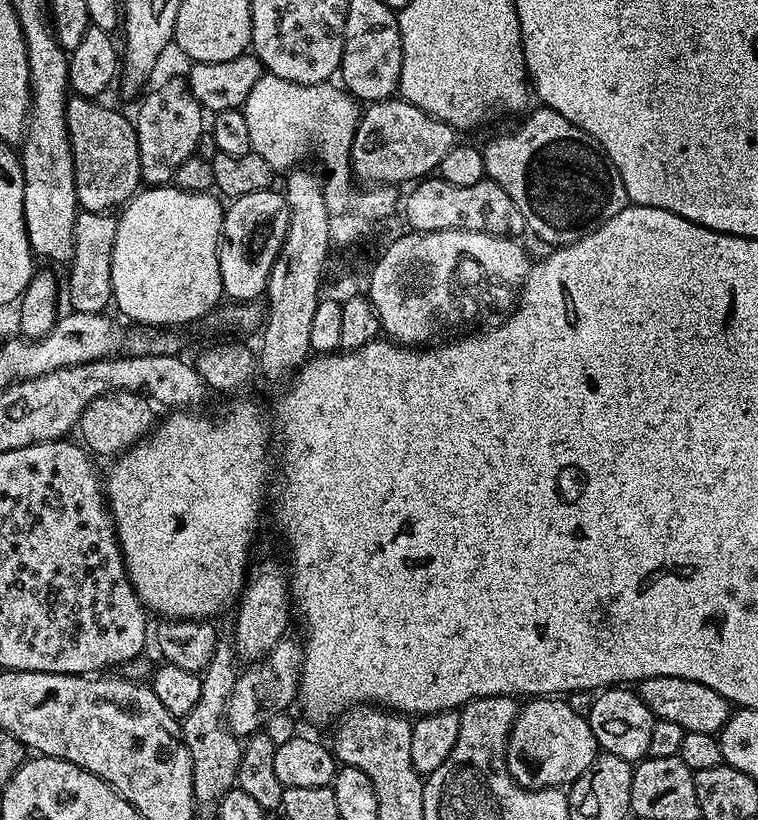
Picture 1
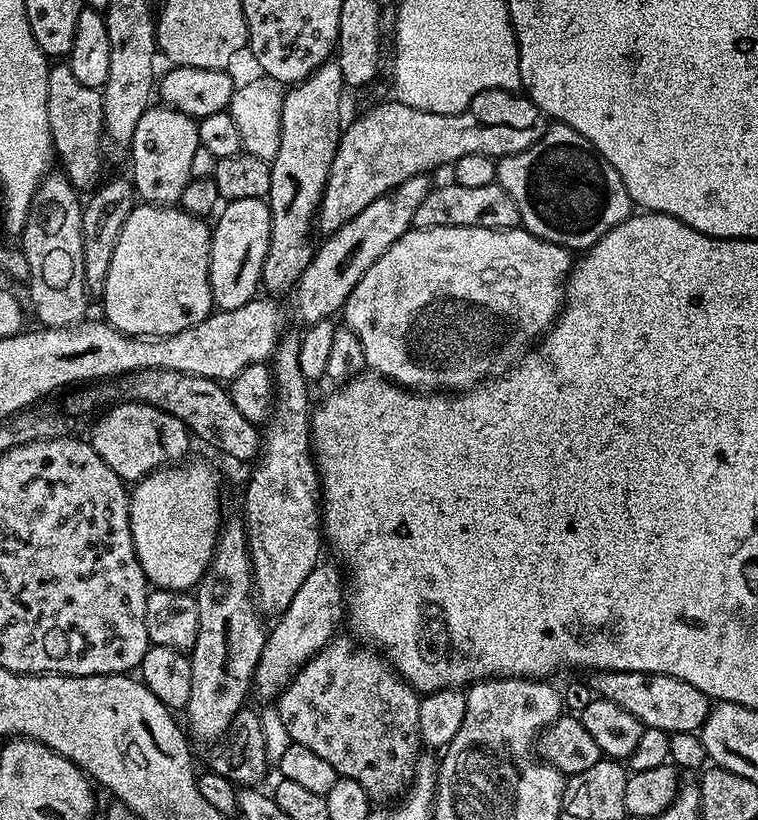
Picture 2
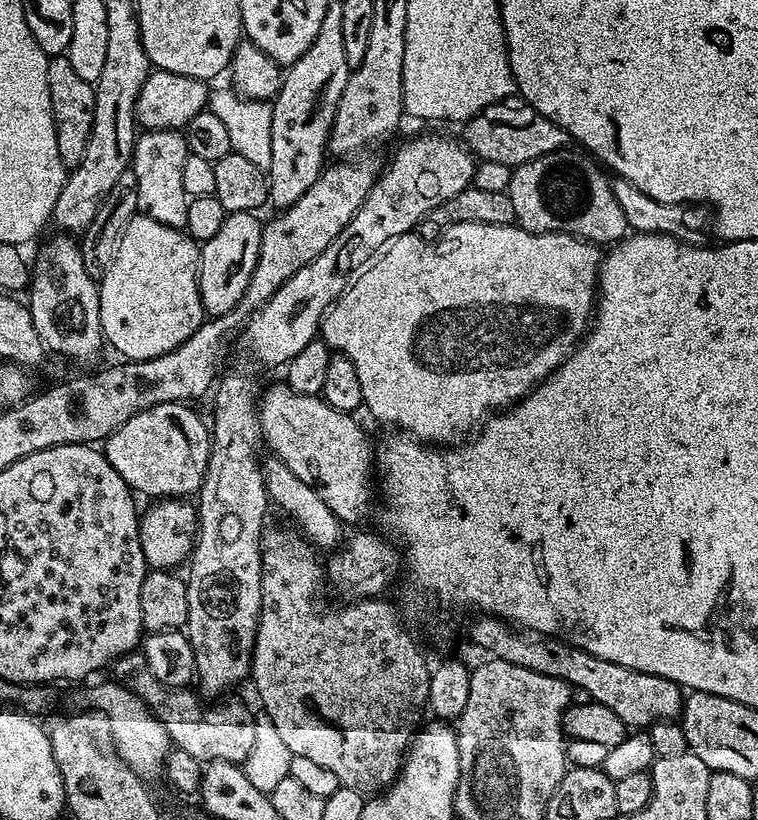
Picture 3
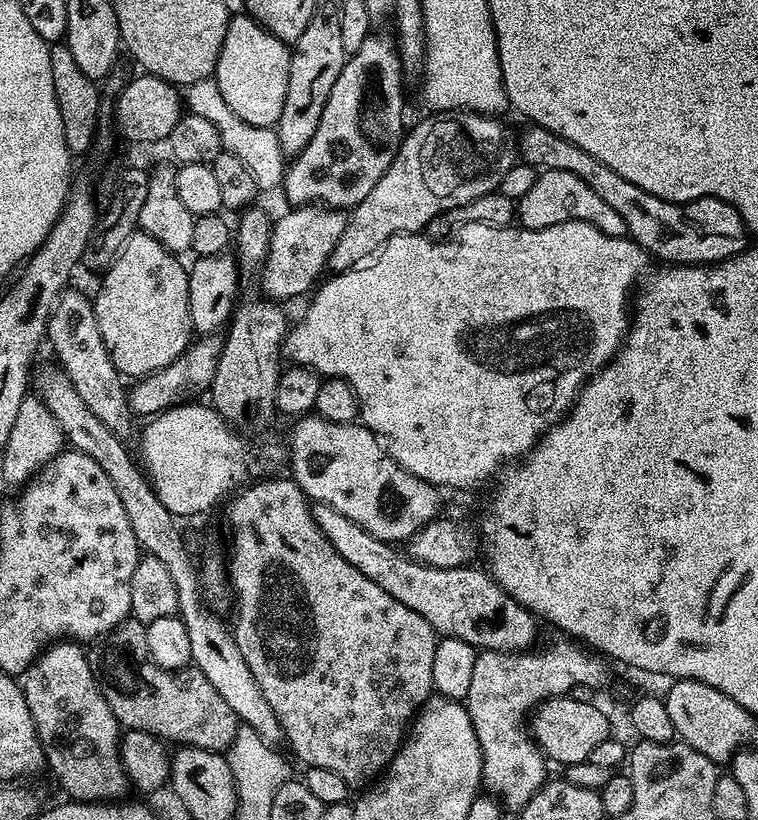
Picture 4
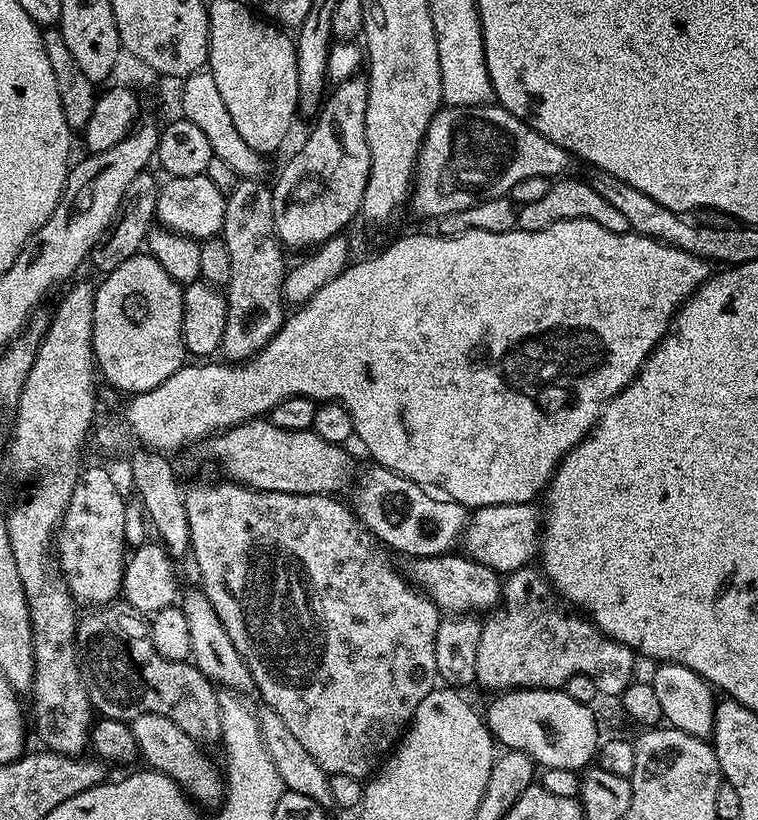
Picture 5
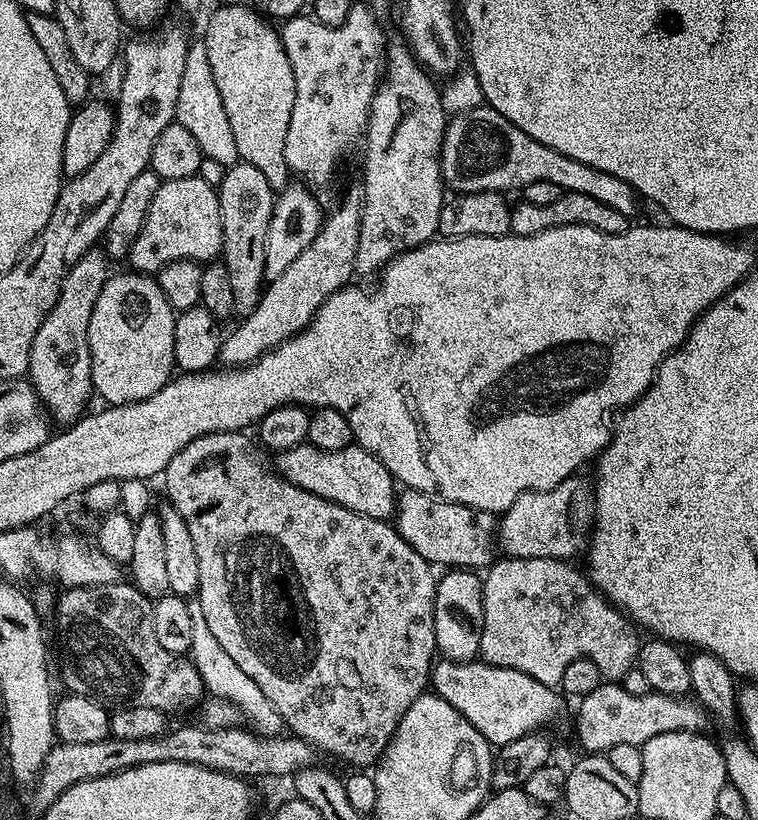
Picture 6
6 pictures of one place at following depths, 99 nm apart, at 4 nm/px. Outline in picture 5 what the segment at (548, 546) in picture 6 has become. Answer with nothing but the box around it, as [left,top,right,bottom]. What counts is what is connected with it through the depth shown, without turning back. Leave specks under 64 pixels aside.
[462,503,542,574]

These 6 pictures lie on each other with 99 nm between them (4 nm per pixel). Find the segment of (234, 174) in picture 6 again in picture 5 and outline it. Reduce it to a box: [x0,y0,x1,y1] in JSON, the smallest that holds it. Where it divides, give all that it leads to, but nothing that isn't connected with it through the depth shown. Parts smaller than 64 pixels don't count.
[220,179,286,362]

